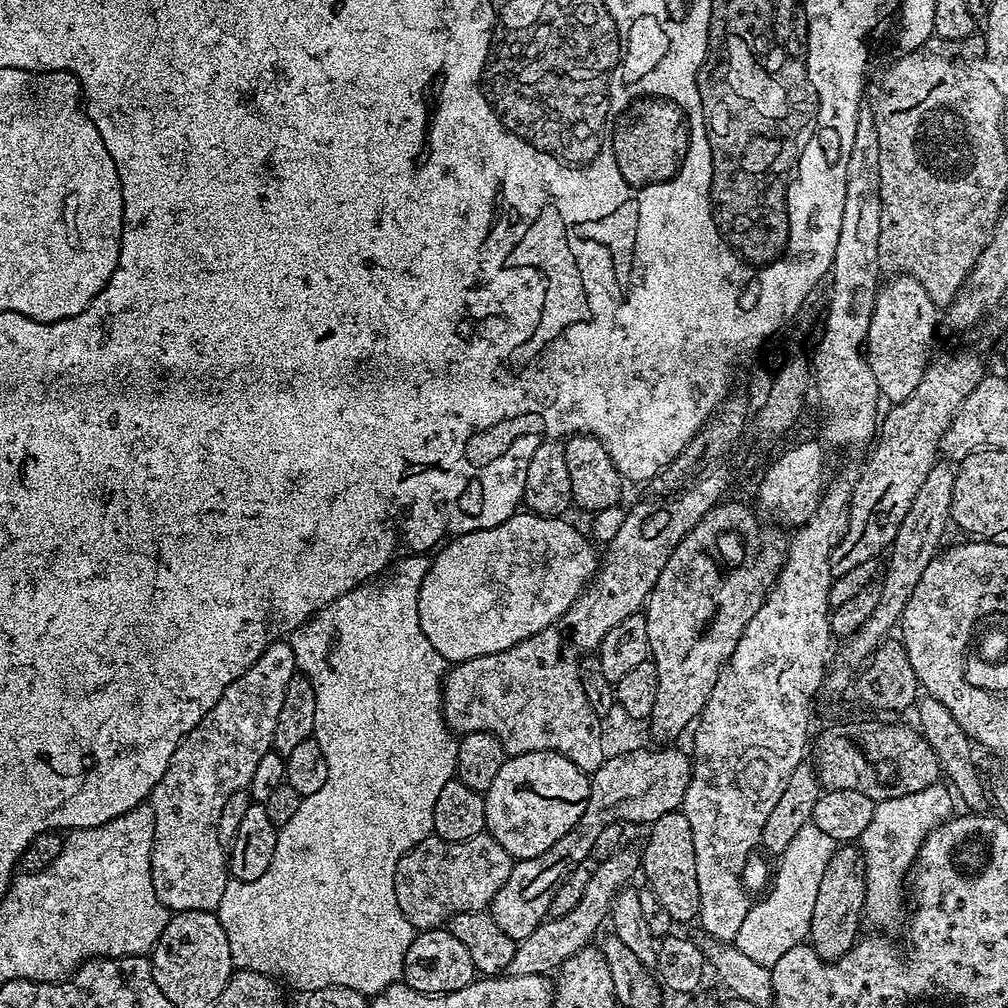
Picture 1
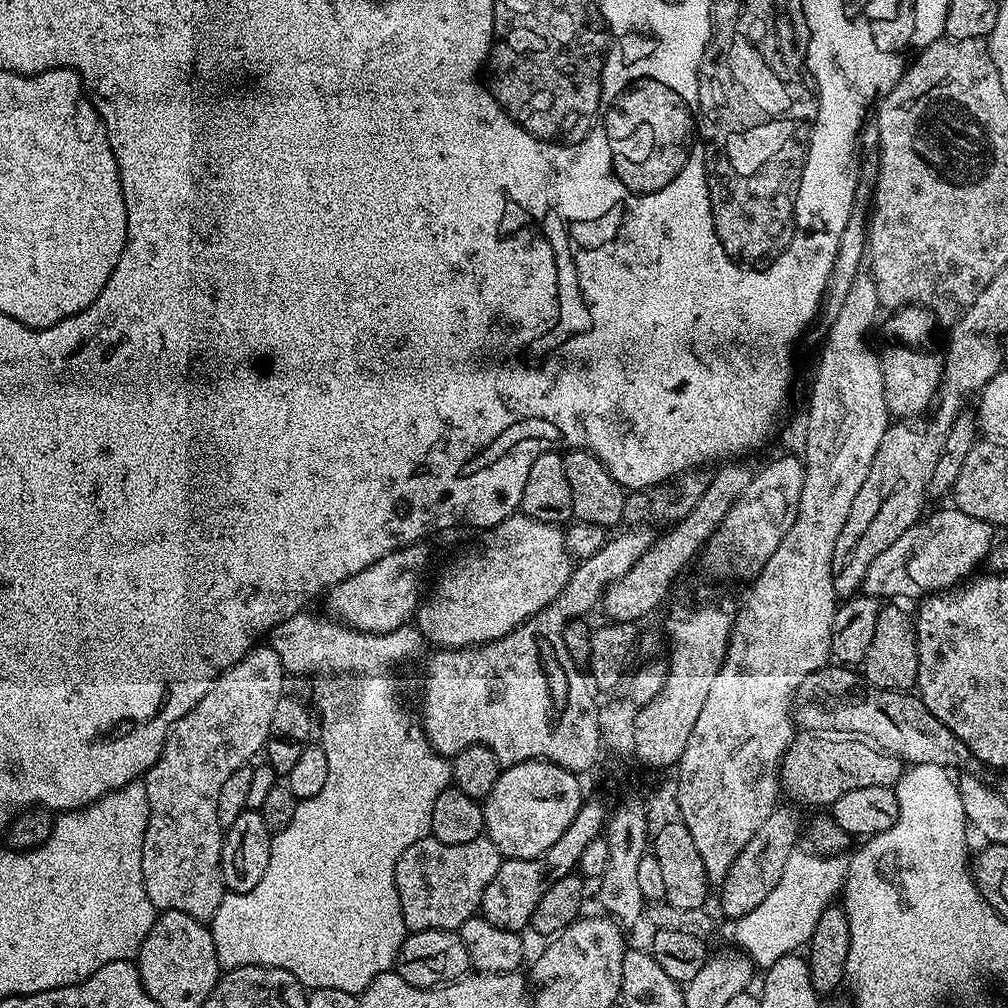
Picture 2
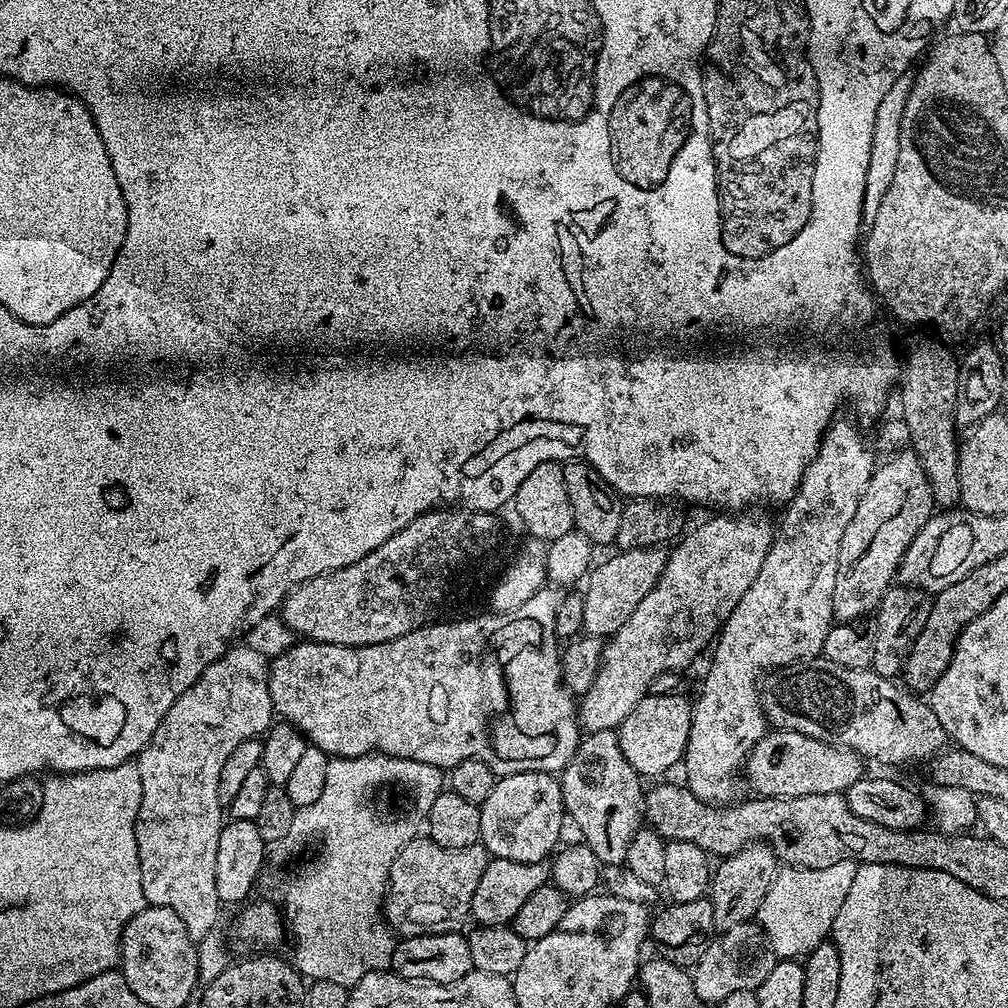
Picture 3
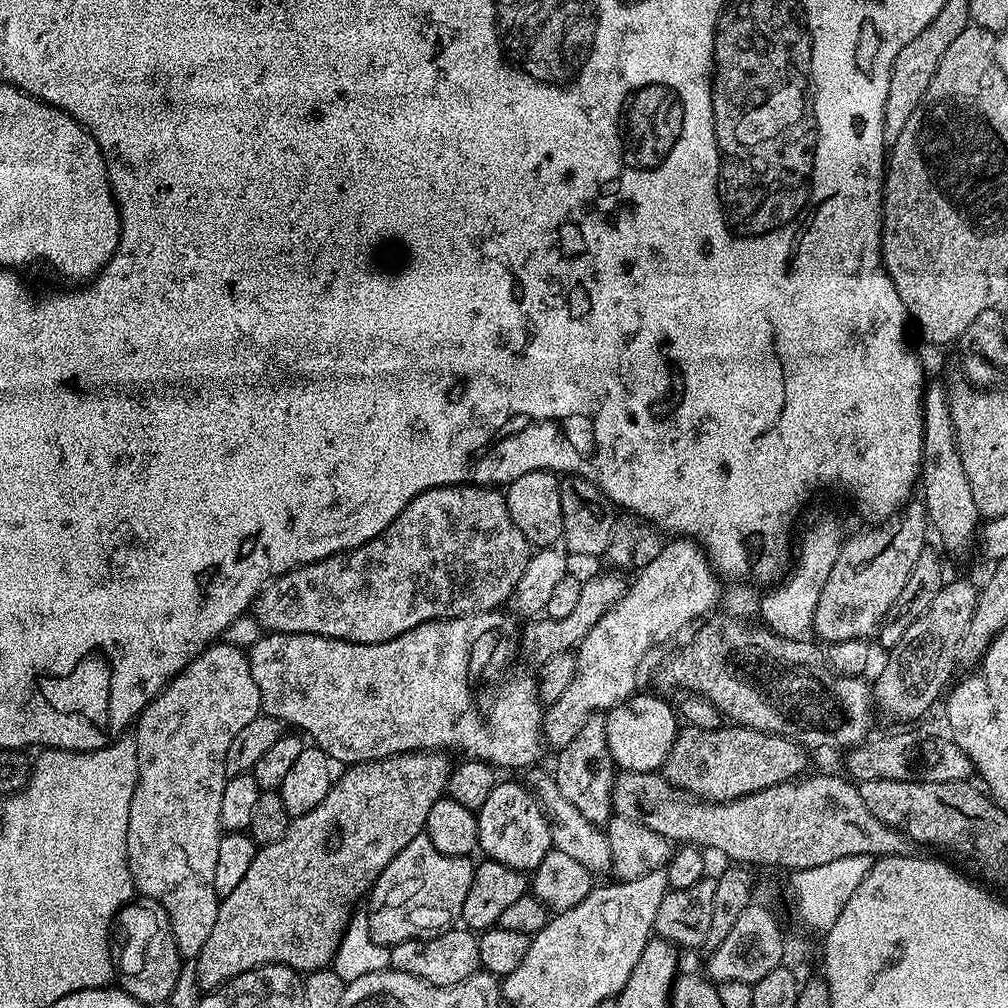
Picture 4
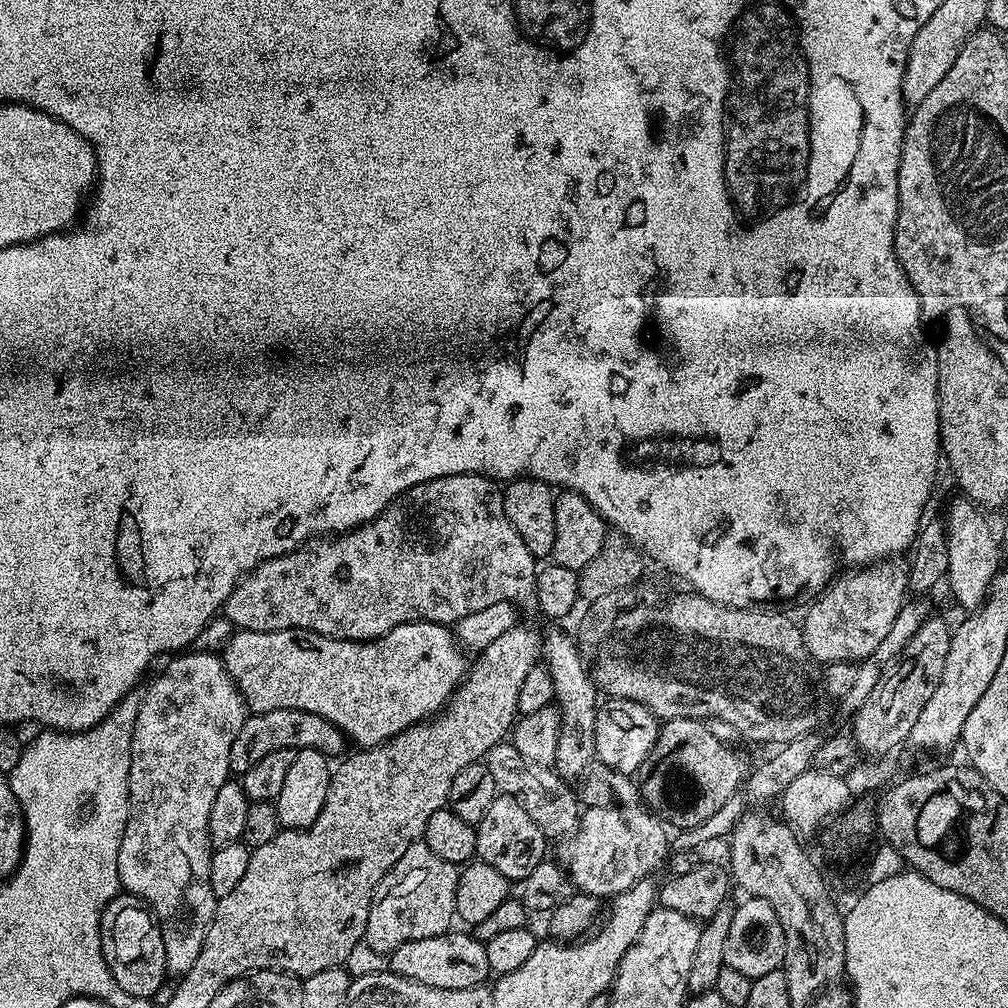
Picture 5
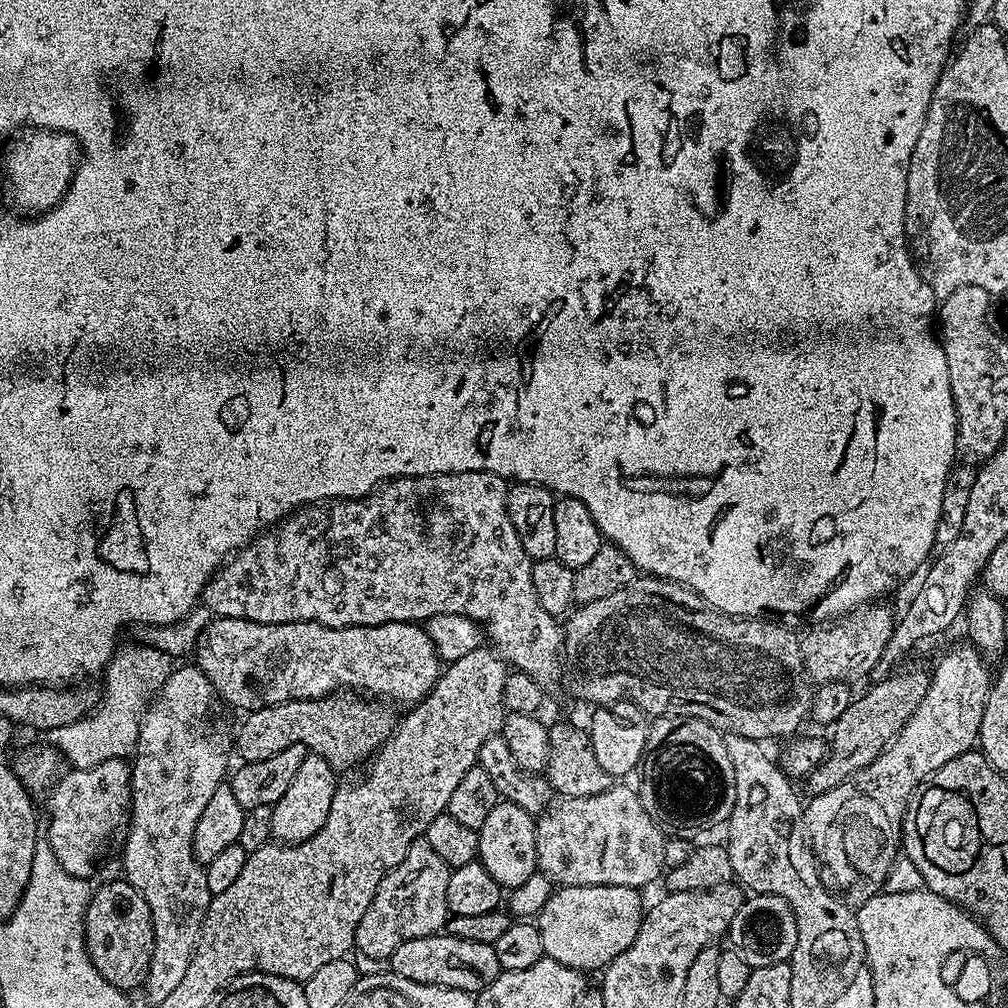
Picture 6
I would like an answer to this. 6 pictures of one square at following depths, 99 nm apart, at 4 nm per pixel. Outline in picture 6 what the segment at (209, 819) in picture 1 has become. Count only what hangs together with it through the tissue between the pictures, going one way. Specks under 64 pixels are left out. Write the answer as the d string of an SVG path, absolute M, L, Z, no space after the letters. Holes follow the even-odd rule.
M188 662L185 668L173 667L170 678L166 678L140 720L136 751L130 760L132 802L130 821L126 826L128 837L124 840L122 876L130 886L134 886L134 890L138 890L138 894L142 894L142 898L146 898L146 906L150 906L154 950L142 988L143 991L148 991L149 1001L153 1005L162 1002L162 998L168 997L178 986L178 982L182 982L213 898L210 886L206 886L205 865L197 860L192 845L194 826L198 826L198 818L202 818L206 802L210 802L214 790L218 790L218 786L225 783L226 773L229 771L228 752L224 749L227 744L229 747L229 737L227 740L214 732L207 726L208 722L204 718L212 708L212 700L214 701L212 684L195 663Z

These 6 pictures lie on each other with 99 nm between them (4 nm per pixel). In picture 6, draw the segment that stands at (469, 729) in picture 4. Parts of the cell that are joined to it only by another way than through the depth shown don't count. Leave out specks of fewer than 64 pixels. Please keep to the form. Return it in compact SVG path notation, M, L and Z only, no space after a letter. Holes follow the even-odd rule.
M221 616L213 619L208 627L200 633L198 643L194 649L194 663L206 674L206 678L212 684L212 691L217 697L220 696L228 704L233 704L236 708L241 708L241 713L247 714L257 712L266 706L281 704L287 700L320 700L323 696L331 696L341 690L361 688L364 692L369 692L369 697L385 696L388 700L397 700L403 706L415 706L421 700L427 698L432 687L436 685L436 679L442 671L442 661L434 650L434 642L430 642L427 631L419 623L403 624L402 622L390 622L374 626L350 626L349 628L331 628L318 622L286 622L285 624L263 624L262 622L250 622L242 618L226 618Z

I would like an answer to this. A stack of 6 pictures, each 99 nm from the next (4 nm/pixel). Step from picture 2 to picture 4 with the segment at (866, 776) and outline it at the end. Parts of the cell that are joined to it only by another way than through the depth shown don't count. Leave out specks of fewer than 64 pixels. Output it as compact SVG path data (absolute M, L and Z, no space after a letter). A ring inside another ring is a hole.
M684 726L676 733L676 741L662 772L673 786L692 796L723 802L803 777L809 771L807 754L801 745L787 736L775 736L753 728L725 726L702 730Z

